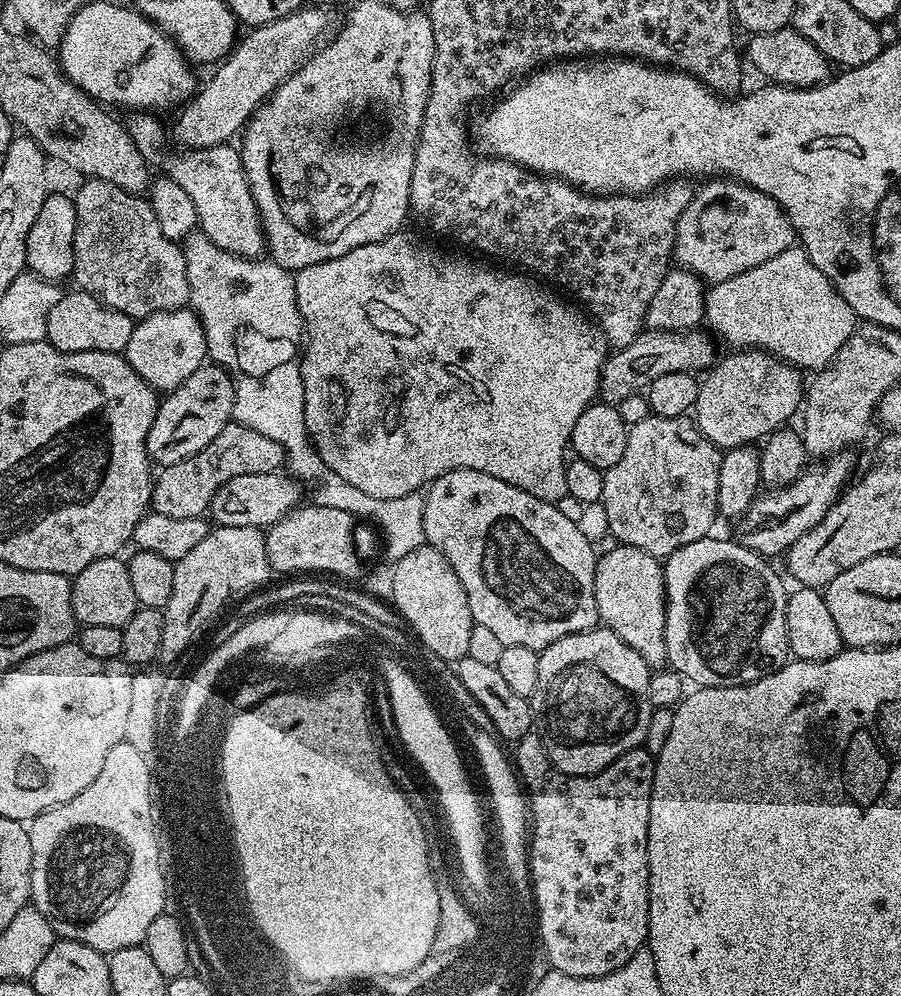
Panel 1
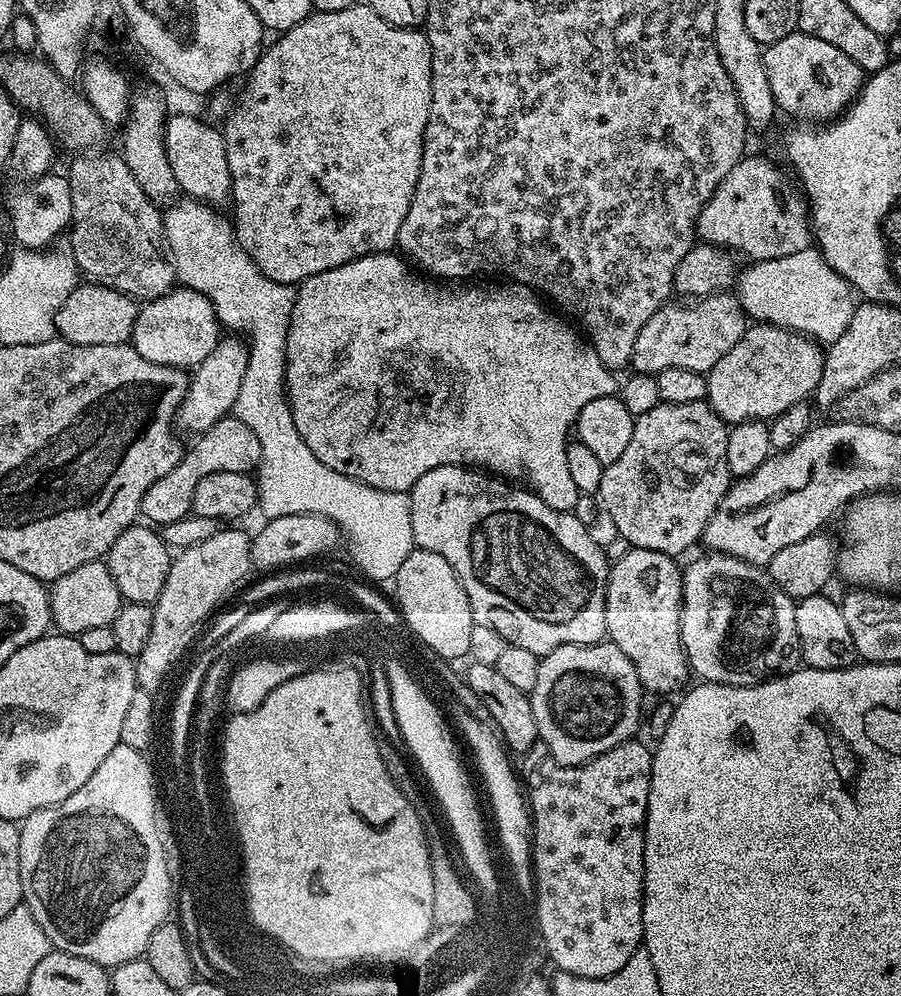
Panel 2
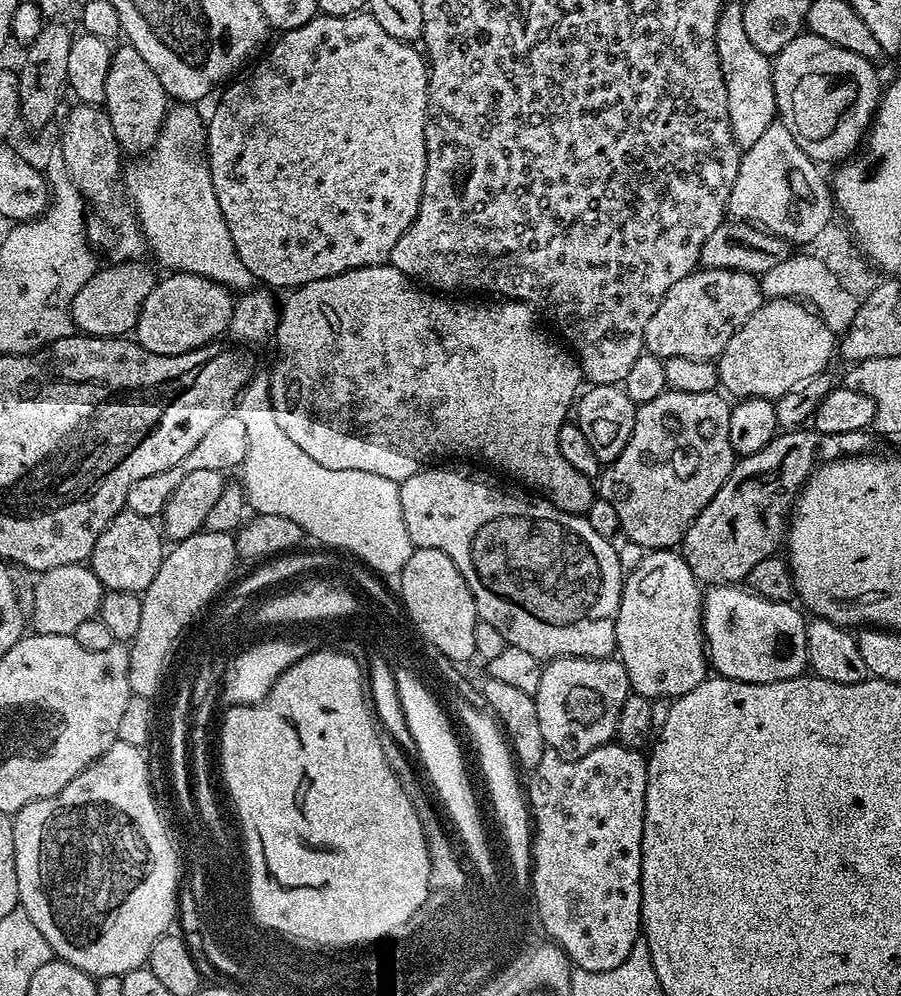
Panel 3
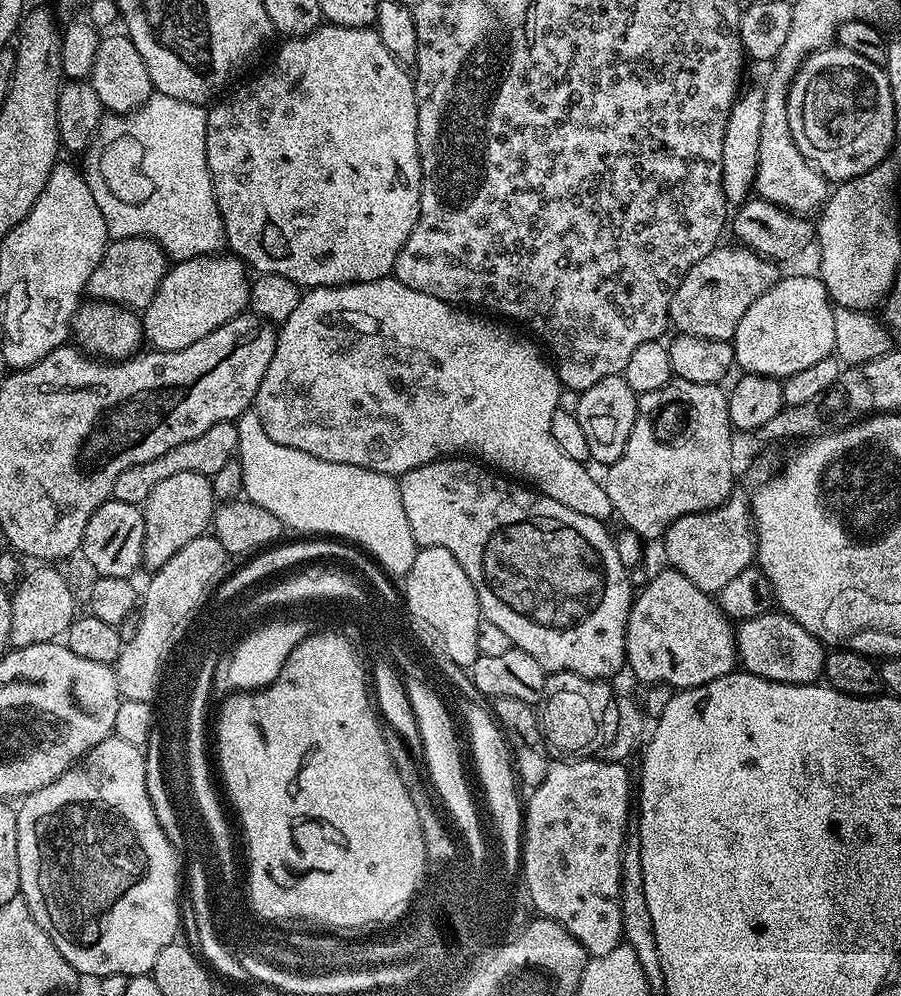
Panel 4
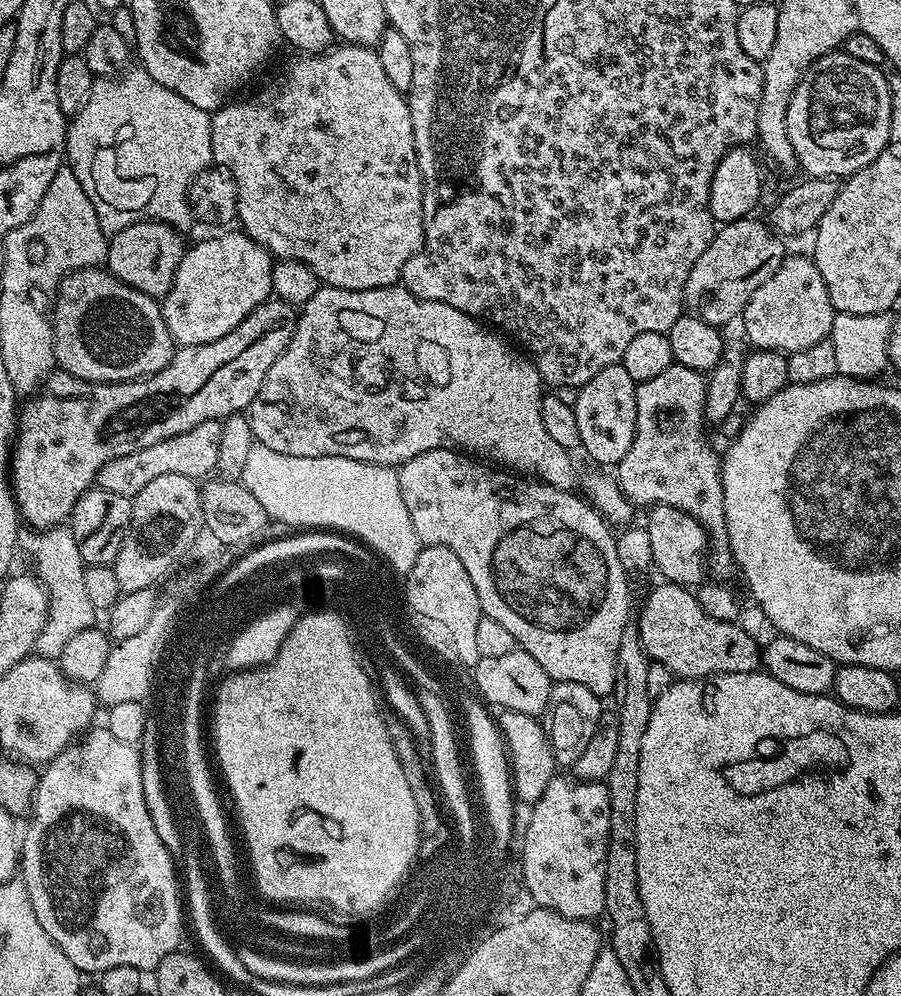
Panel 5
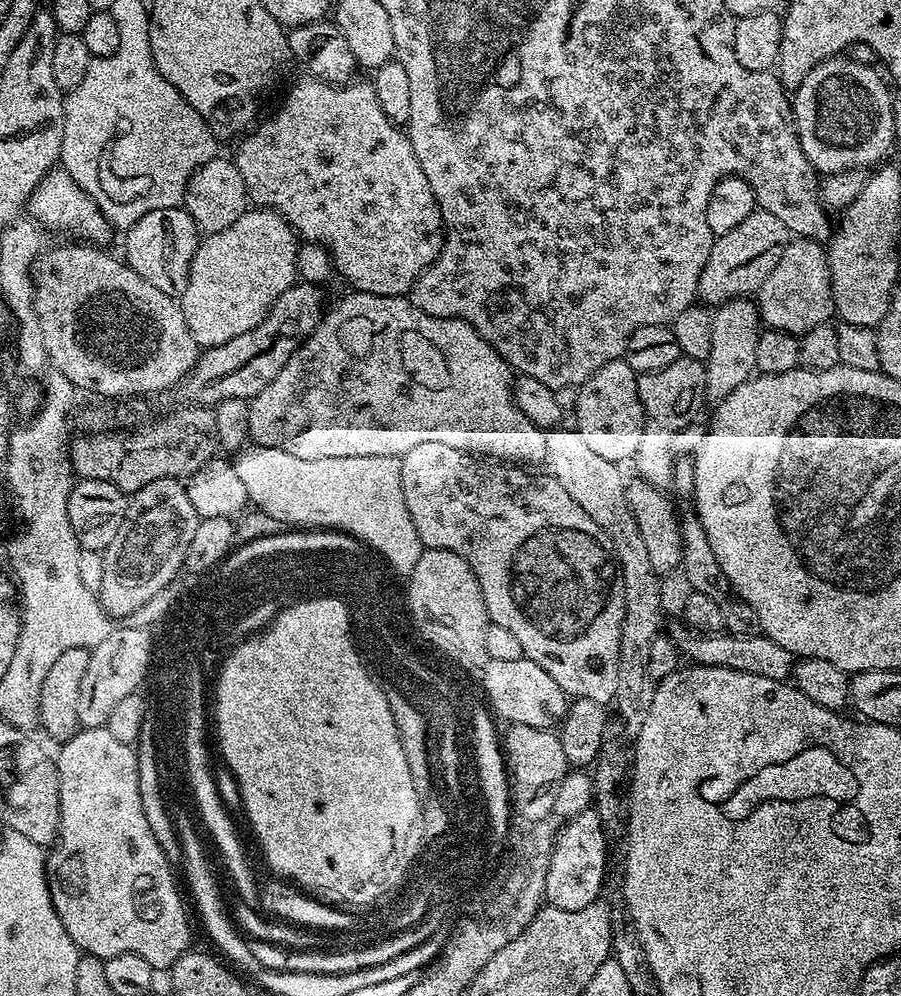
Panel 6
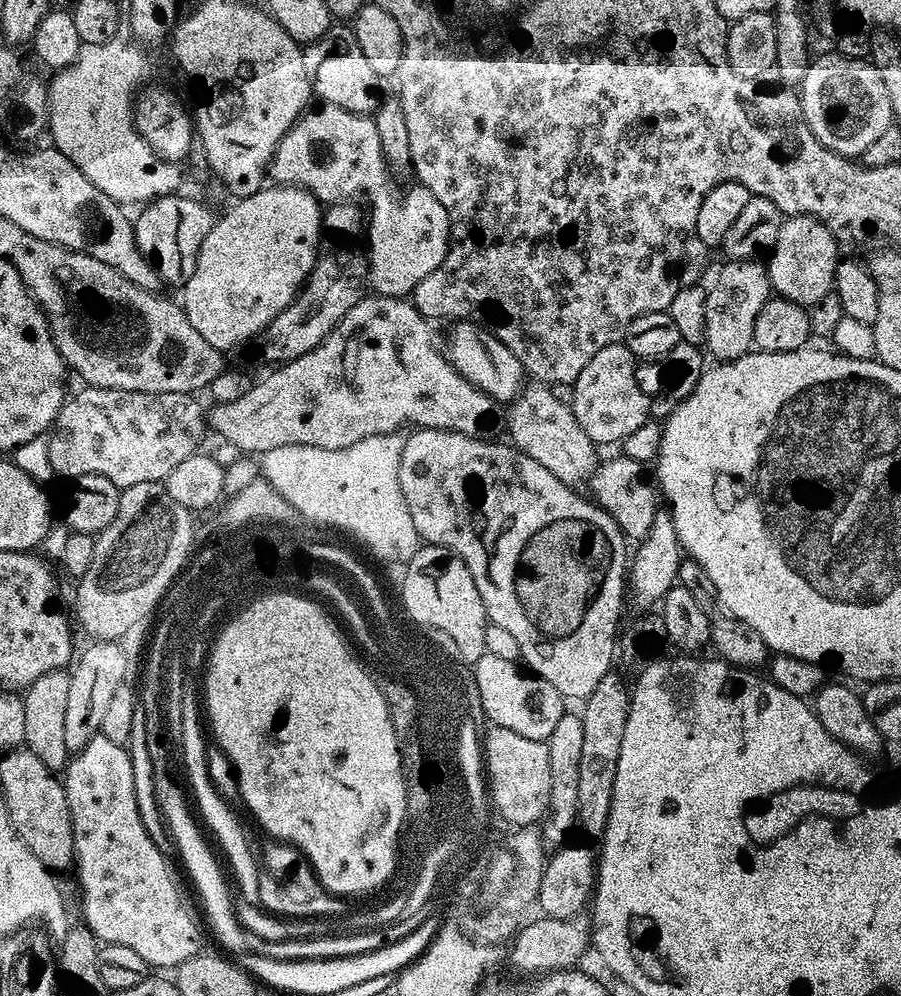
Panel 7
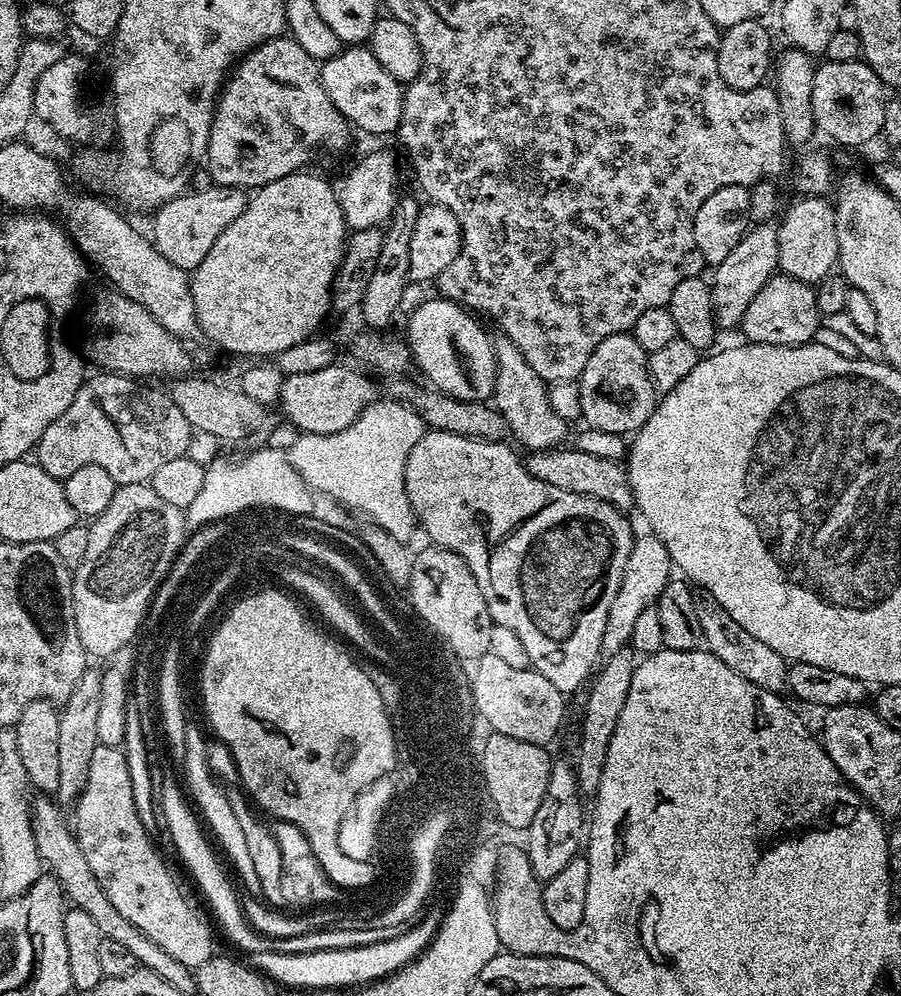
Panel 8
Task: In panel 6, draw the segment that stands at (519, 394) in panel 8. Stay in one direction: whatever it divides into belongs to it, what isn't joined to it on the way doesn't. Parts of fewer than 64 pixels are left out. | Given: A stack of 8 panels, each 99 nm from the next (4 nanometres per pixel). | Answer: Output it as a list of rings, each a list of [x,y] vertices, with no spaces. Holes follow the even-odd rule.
[[[553,426],[545,431],[546,454],[544,460],[548,464],[547,471],[606,530],[610,542],[616,551],[616,560],[620,563],[620,581],[624,595],[624,617],[622,618],[622,634],[618,650],[618,686],[614,697],[614,709],[624,719],[624,724],[632,734],[639,732],[640,723],[644,720],[646,710],[652,701],[654,682],[646,674],[646,654],[650,651],[650,641],[661,631],[660,628],[660,580],[661,577],[650,566],[650,557],[646,545],[642,542],[642,534],[638,530],[638,522],[634,522],[634,514],[630,514],[630,506],[626,502],[626,476],[620,473],[621,465],[615,460],[607,460],[596,453],[582,439],[582,434],[571,427]]]

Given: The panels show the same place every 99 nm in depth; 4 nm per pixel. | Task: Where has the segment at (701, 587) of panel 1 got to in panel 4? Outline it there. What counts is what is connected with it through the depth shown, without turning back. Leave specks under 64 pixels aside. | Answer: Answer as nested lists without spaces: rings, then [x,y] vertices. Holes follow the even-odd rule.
[[[779,610],[763,612],[760,616],[739,621],[734,631],[736,654],[743,671],[783,684],[815,684],[823,677],[825,645],[798,626],[792,616]]]

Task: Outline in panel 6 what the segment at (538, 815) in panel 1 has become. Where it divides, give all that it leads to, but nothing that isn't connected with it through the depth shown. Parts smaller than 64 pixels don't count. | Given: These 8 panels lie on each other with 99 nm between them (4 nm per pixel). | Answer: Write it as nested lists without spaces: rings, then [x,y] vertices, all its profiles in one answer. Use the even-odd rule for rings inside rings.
[[[592,810],[577,814],[557,833],[550,853],[548,865],[542,877],[542,896],[551,907],[562,910],[582,910],[596,900],[604,880],[604,836],[602,825]]]

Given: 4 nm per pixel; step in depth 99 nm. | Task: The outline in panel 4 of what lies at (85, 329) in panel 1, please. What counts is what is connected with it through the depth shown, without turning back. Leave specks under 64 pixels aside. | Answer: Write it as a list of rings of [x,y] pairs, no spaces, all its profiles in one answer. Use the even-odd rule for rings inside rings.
[[[131,236],[121,240],[112,240],[102,254],[102,262],[94,266],[86,289],[89,297],[105,300],[112,304],[123,305],[128,309],[143,310],[154,298],[160,288],[162,278],[170,267],[169,257],[149,236]]]

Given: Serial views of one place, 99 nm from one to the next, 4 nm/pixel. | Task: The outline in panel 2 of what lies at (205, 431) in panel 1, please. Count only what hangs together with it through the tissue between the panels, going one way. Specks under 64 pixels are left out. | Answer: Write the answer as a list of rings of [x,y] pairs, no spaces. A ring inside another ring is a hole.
[[[221,338],[214,346],[214,350],[210,350],[210,355],[202,358],[202,362],[197,364],[191,373],[186,398],[182,398],[180,409],[176,412],[175,427],[181,433],[199,434],[210,430],[214,422],[218,422],[235,409],[238,390],[242,390],[242,378],[246,378],[248,365],[245,345],[241,341],[239,344],[236,340],[239,339]]]

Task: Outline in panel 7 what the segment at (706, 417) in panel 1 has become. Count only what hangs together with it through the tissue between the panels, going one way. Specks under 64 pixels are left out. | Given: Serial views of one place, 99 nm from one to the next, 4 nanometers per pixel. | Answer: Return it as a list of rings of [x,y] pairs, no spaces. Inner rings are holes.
[[[813,216],[787,217],[782,230],[778,230],[778,242],[774,242],[766,260],[771,291],[795,304],[811,306],[822,302],[826,294],[834,291],[836,267],[842,259],[840,248],[834,234],[826,230],[821,220]]]

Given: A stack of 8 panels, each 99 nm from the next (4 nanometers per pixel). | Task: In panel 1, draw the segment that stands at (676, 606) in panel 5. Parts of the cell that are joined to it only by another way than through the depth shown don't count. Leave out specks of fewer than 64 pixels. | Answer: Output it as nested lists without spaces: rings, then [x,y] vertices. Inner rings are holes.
[[[617,543],[596,562],[594,574],[594,602],[599,623],[618,634],[630,650],[638,650],[649,669],[660,670],[667,665],[666,606],[668,595],[664,589],[664,565],[657,557],[634,546]]]

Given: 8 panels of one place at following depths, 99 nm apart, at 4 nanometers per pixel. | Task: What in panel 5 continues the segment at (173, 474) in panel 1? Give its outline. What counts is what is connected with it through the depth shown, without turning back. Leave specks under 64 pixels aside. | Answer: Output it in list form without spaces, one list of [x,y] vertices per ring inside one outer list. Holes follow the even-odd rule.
[[[221,421],[198,422],[194,430],[174,434],[174,438],[166,438],[166,442],[154,442],[154,446],[146,446],[146,450],[134,450],[134,454],[126,454],[106,462],[103,470],[96,475],[95,487],[110,490],[110,494],[122,494],[131,498],[140,493],[142,486],[154,482],[154,478],[158,478],[161,474],[182,474],[186,478],[199,481],[200,476],[208,478],[216,472],[220,447],[222,447]]]

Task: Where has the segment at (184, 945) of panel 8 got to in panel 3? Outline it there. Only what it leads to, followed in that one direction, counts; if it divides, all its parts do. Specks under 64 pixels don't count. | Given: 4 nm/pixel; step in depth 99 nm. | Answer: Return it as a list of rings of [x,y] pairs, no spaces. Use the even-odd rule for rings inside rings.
[[[117,740],[115,744],[110,746],[110,750],[106,750],[106,754],[102,754],[90,765],[86,770],[82,770],[82,774],[78,774],[70,782],[66,782],[66,786],[62,786],[62,790],[58,790],[58,794],[54,794],[50,798],[38,798],[34,802],[30,802],[26,806],[22,806],[20,812],[15,813],[12,829],[14,830],[14,858],[16,859],[16,873],[18,874],[18,894],[20,895],[19,907],[23,908],[25,914],[30,918],[30,922],[34,922],[34,926],[38,926],[38,930],[46,938],[46,942],[50,942],[53,953],[59,959],[66,961],[70,966],[78,966],[78,970],[85,972],[87,976],[99,978],[102,976],[125,976],[127,972],[132,972],[136,968],[143,968],[148,963],[148,955],[154,946],[154,942],[158,942],[158,938],[165,935],[169,931],[168,928],[172,924],[172,919],[176,916],[176,891],[180,888],[180,862],[182,866],[182,856],[177,847],[171,845],[164,835],[164,830],[160,826],[158,818],[159,806],[156,804],[155,794],[152,792],[152,780],[149,772],[149,757],[144,757],[145,753],[141,749],[134,746],[126,746],[126,742]]]

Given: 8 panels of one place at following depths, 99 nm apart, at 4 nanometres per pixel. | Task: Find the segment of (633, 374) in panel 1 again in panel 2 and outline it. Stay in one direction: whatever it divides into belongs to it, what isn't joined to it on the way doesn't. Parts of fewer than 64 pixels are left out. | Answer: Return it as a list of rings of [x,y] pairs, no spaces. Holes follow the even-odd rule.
[[[731,291],[716,292],[695,302],[669,302],[642,326],[630,365],[633,373],[655,376],[662,370],[694,370],[707,374],[742,338],[746,317],[739,299]]]

